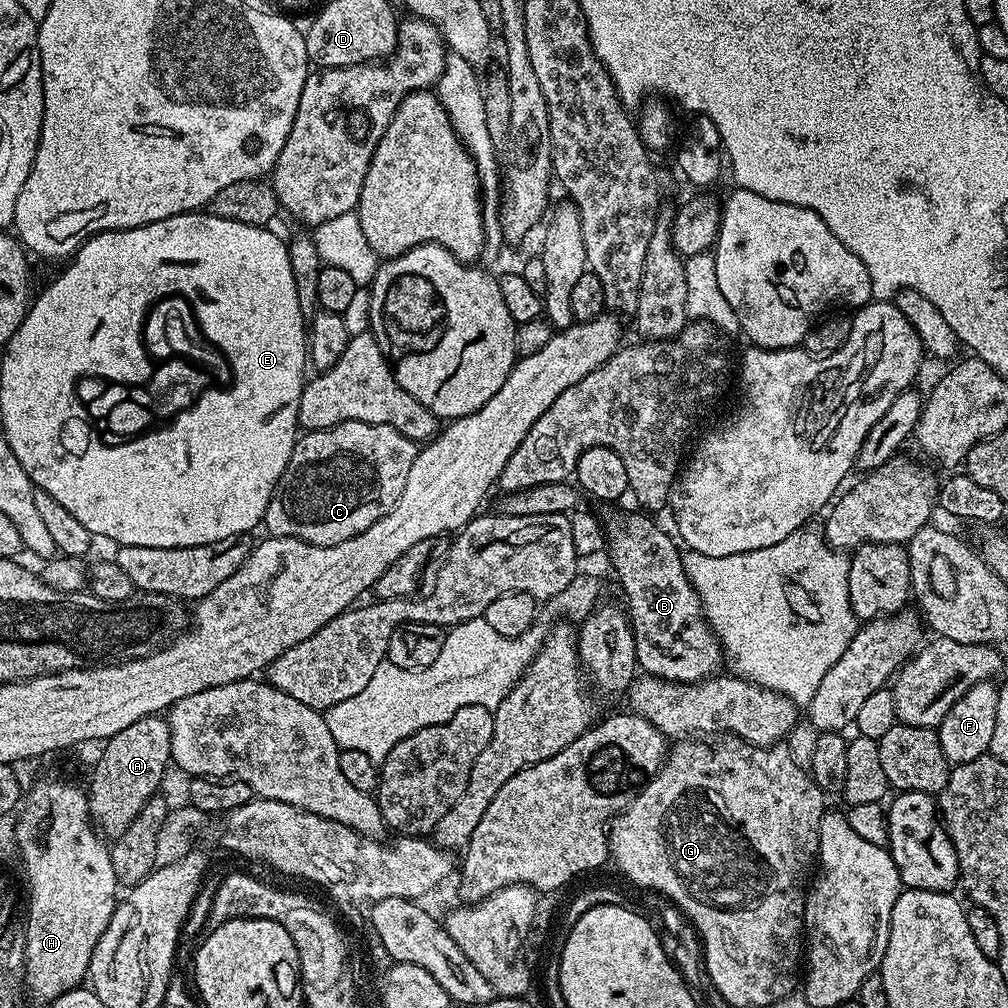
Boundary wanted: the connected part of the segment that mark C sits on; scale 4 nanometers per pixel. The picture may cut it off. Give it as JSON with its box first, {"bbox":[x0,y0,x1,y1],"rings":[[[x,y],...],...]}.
{"bbox":[262,422,417,546],"rings":[[[342,422],[333,428],[305,431],[297,439],[290,462],[286,462],[286,470],[282,478],[278,478],[278,486],[266,506],[262,524],[265,529],[268,527],[267,535],[298,538],[314,546],[338,546],[338,542],[346,542],[370,530],[370,526],[388,516],[398,498],[402,498],[417,451],[417,441],[406,438],[406,434],[370,422]]]}

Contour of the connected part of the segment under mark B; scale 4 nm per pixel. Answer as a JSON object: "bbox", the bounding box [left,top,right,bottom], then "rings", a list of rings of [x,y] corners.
{"bbox":[606,511,721,684],"rings":[[[635,511],[629,516],[616,512],[606,520],[606,556],[612,559],[628,599],[626,615],[632,625],[639,671],[670,682],[697,684],[721,671],[721,649],[704,616],[699,594],[688,580],[677,541],[668,537],[651,515]]]}

